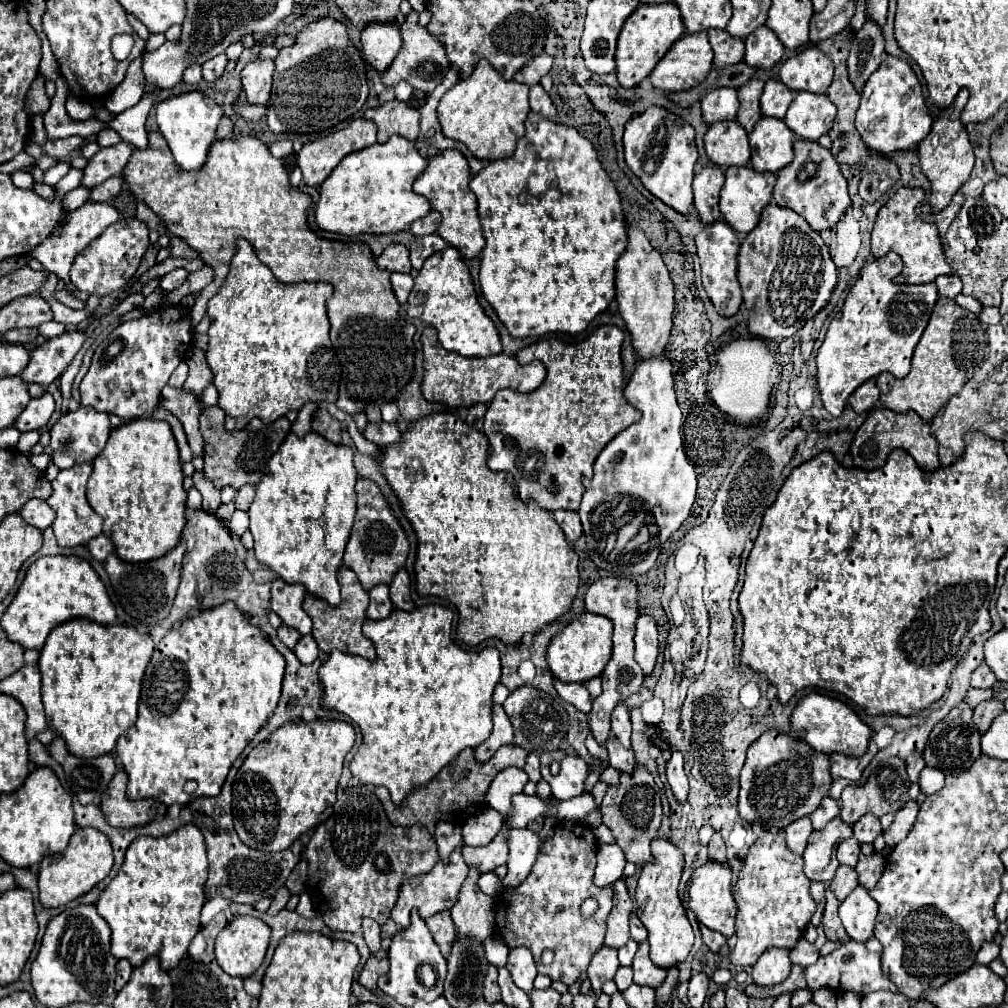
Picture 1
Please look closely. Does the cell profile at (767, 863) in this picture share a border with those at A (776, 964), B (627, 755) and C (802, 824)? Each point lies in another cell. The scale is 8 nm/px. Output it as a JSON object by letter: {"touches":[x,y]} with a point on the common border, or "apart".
{"A":{"touches":[767,948]},"B":"apart","C":{"touches":[788,847]}}

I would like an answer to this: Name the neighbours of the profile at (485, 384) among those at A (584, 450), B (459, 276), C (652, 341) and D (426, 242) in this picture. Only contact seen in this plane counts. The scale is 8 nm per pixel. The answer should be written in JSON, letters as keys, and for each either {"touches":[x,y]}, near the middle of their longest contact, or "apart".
{"A":{"touches":[516,389]},"B":{"touches":[457,351]},"C":"apart","D":"apart"}

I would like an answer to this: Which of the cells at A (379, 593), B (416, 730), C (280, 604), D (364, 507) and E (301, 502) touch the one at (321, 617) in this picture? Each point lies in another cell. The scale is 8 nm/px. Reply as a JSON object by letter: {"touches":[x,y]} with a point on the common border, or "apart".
{"A":{"touches":[368,604]},"B":{"touches":[356,655]},"C":{"touches":[307,613]},"D":{"touches":[356,576]},"E":{"touches":[339,587]}}

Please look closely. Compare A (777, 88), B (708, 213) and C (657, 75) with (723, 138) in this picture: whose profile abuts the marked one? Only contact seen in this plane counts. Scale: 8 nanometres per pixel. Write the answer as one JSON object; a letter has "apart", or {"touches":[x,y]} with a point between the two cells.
{"A":"apart","B":{"touches":[717,165]},"C":"apart"}

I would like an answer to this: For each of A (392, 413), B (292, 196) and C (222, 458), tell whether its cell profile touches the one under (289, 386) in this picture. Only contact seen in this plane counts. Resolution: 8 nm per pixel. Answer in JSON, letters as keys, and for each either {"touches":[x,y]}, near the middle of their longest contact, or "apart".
{"A":"apart","B":{"touches":[278,280]},"C":{"touches":[247,422]}}

